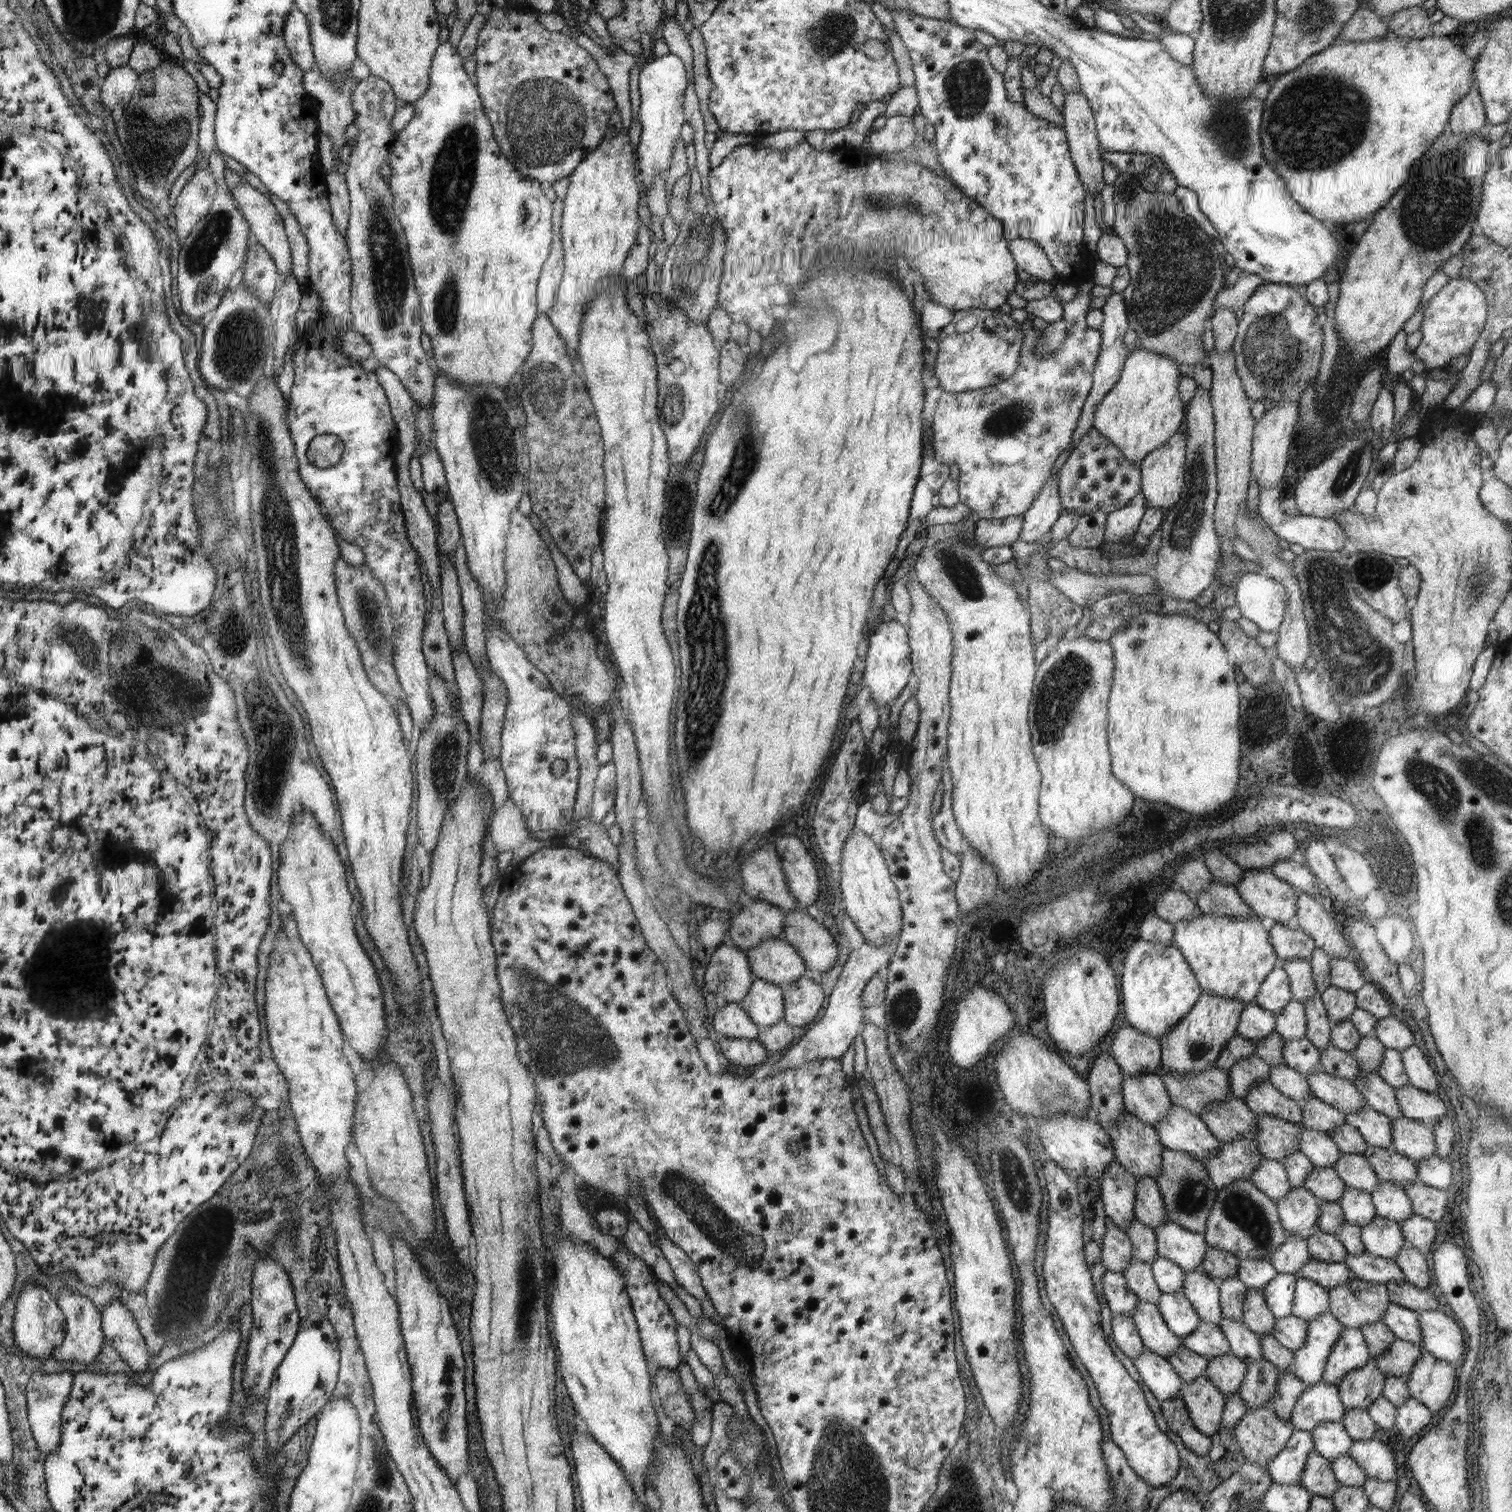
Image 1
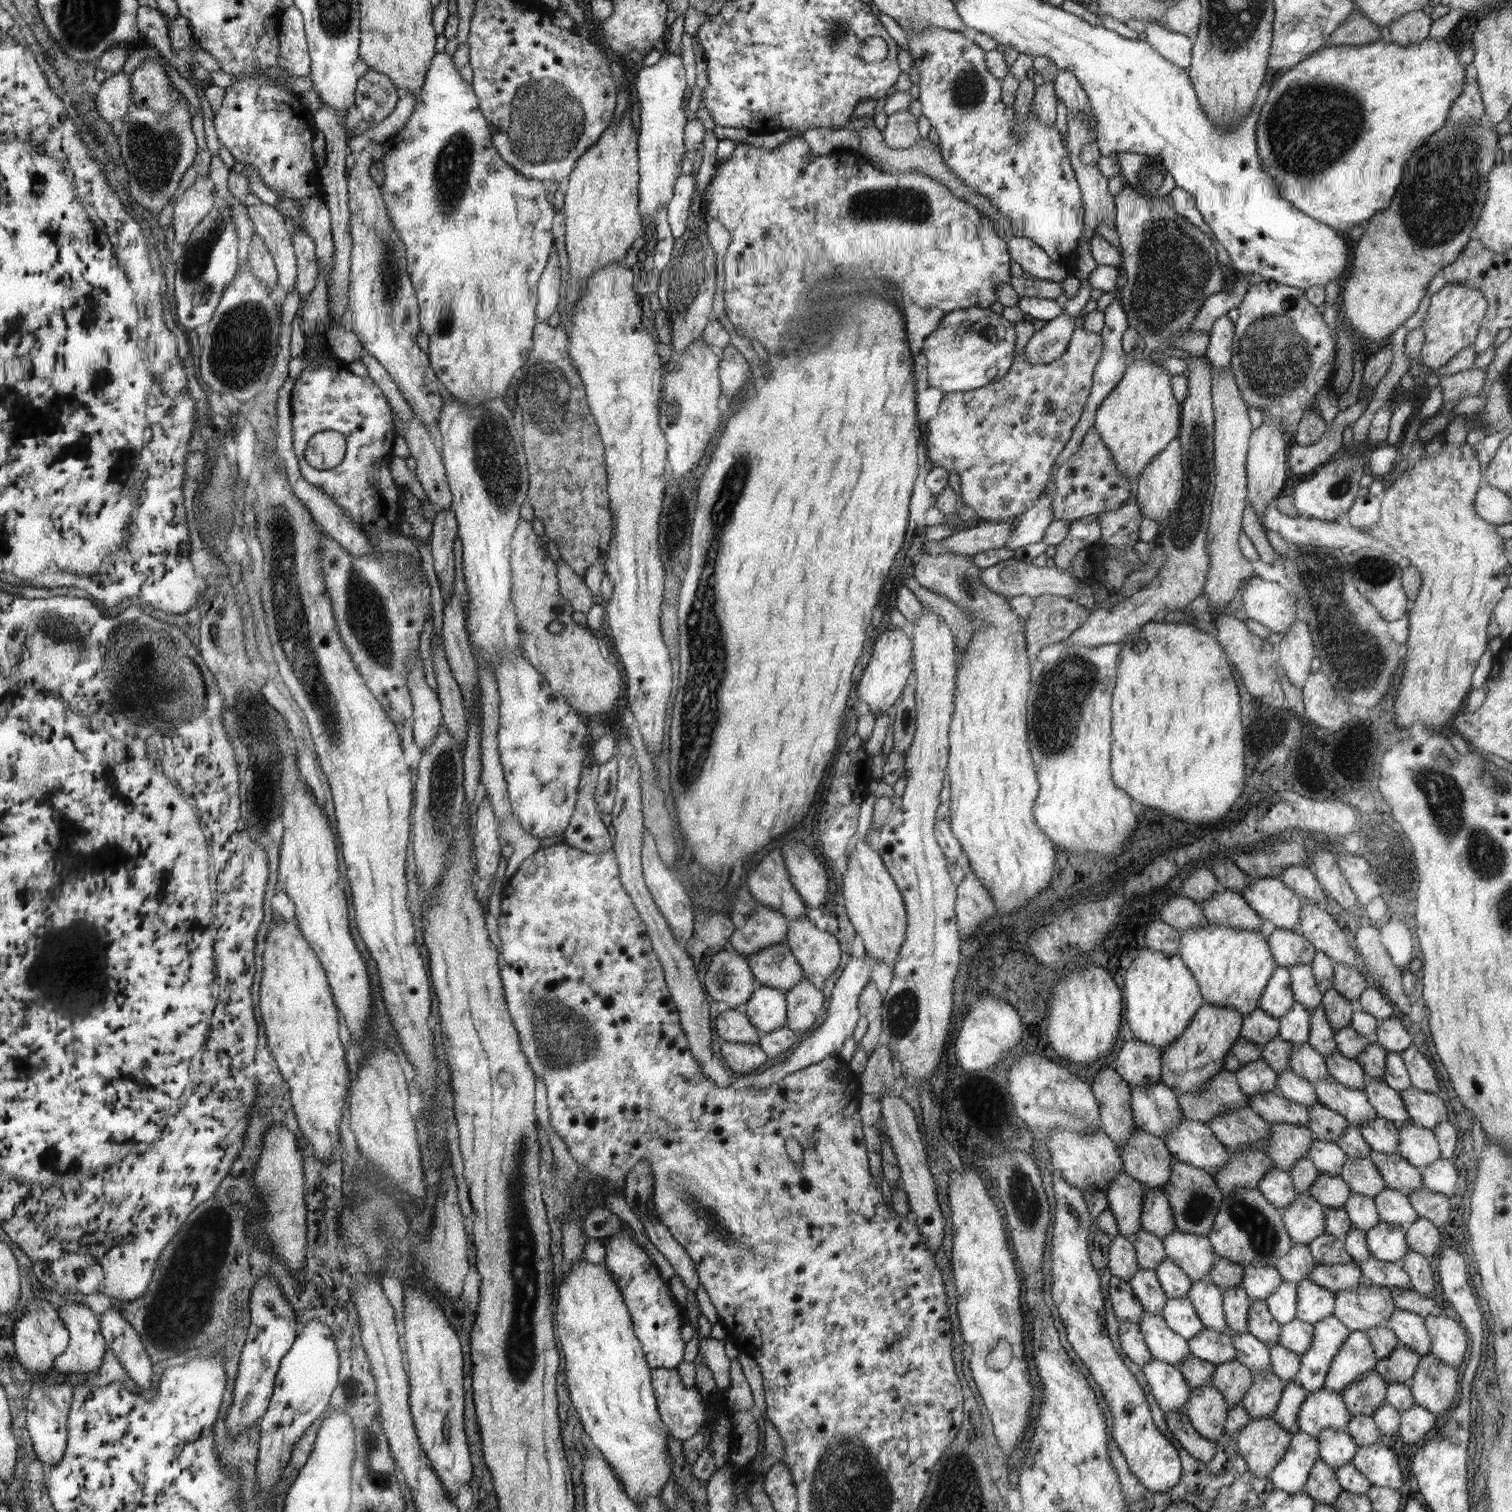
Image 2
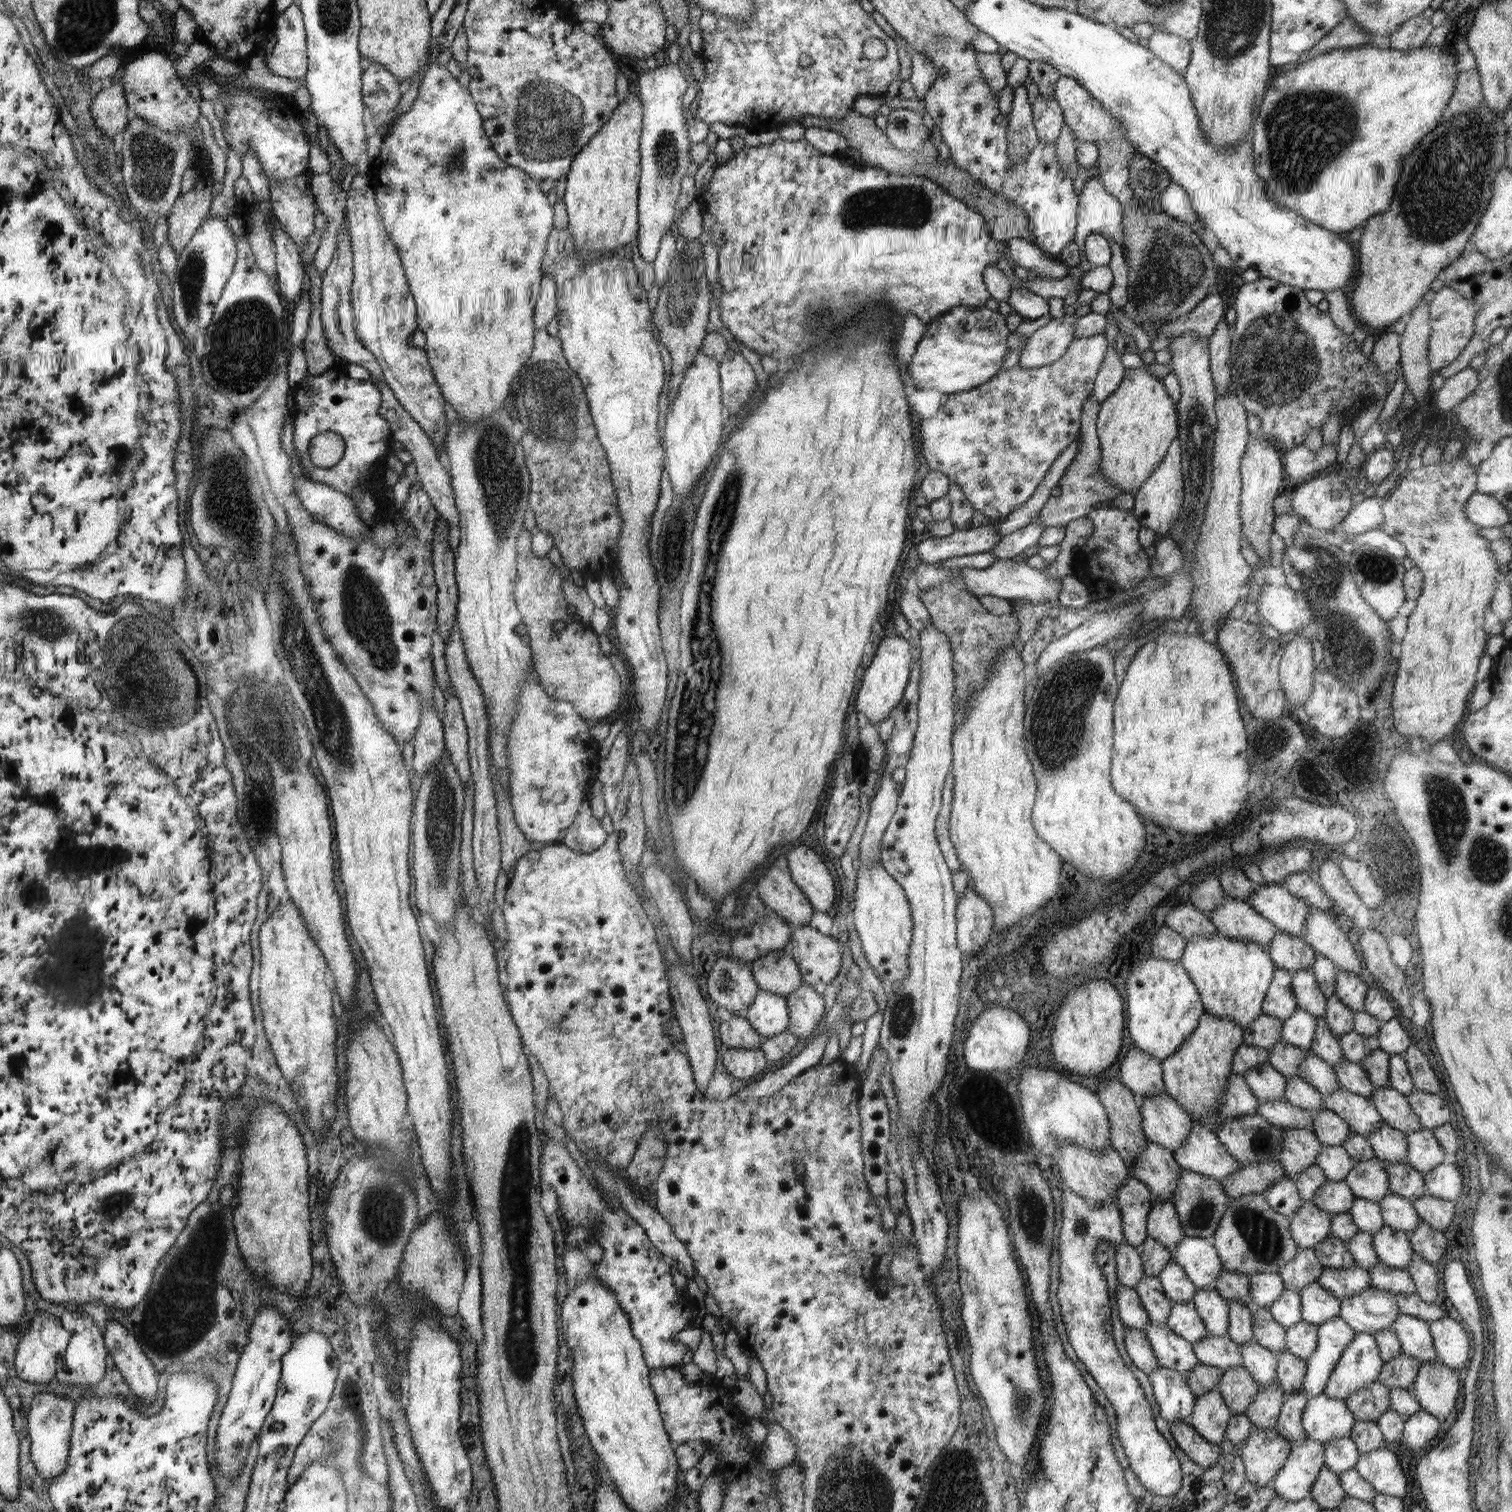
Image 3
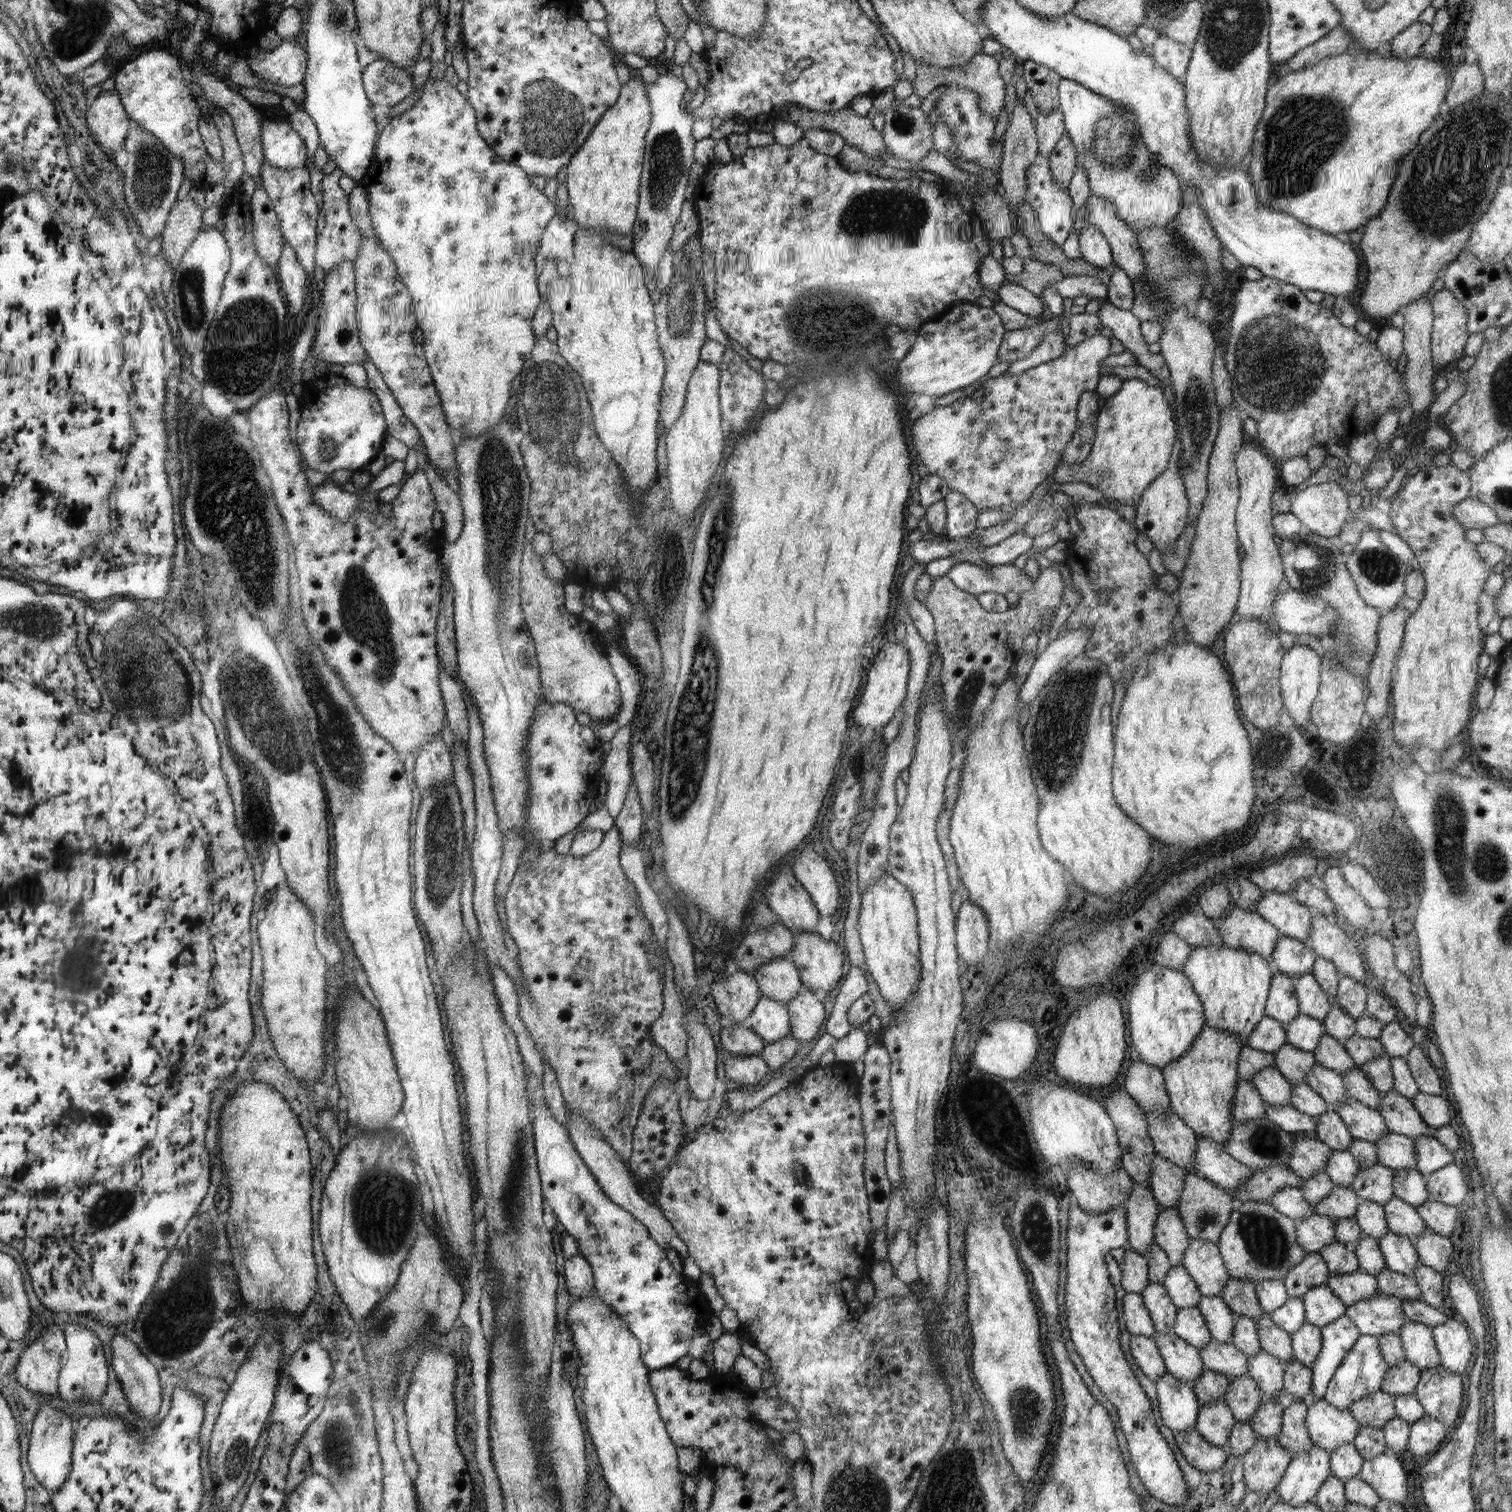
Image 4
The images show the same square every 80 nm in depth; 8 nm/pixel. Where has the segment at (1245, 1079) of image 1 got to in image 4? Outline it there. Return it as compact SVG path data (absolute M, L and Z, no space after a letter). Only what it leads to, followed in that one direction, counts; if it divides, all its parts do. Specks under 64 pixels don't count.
M1273 1066L1263 1068L1253 1076L1252 1084L1260 1096L1272 1106L1289 1104L1293 1086L1291 1082Z

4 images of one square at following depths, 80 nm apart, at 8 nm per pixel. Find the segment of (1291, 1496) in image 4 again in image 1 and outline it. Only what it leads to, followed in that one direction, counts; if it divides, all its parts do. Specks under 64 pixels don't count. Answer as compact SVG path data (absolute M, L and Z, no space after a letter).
M1295 1430L1288 1444L1267 1464L1267 1473L1278 1484L1301 1484L1303 1468L1308 1462L1308 1455L1315 1450L1312 1434Z

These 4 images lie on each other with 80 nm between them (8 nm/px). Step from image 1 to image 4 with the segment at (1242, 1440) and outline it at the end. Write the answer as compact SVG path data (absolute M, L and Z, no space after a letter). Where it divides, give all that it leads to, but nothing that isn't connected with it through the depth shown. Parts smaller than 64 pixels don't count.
M1257 1438L1254 1448L1241 1456L1247 1490L1274 1492L1288 1468L1291 1457L1277 1439Z

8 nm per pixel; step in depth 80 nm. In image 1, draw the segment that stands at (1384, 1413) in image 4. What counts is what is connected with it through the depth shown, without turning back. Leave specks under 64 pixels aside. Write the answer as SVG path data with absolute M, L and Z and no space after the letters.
M1374 1357L1366 1366L1350 1372L1337 1385L1338 1394L1345 1408L1367 1409L1383 1396L1386 1376L1376 1367Z

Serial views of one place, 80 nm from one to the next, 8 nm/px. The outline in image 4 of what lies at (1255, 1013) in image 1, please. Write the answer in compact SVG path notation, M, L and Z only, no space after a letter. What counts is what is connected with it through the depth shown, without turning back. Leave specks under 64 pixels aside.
M1265 1016L1248 1037L1247 1046L1262 1052L1275 1053L1286 1045L1285 1027L1278 1020Z

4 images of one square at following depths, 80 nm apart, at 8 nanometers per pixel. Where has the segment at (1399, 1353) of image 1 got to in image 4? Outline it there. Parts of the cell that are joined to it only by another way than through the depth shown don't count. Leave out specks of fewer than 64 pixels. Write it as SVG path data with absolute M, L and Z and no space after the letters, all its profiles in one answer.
M1404 1360L1395 1368L1389 1368L1384 1375L1381 1390L1392 1397L1413 1395L1420 1379L1421 1371L1410 1361Z

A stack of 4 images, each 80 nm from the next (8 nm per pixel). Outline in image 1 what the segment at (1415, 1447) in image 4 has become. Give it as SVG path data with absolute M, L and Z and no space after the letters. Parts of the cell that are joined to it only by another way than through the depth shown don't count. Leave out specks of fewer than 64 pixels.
M1414 1398L1408 1399L1402 1406L1397 1407L1395 1427L1408 1442L1418 1438L1420 1432L1426 1430L1426 1426L1432 1422L1434 1413L1424 1404Z

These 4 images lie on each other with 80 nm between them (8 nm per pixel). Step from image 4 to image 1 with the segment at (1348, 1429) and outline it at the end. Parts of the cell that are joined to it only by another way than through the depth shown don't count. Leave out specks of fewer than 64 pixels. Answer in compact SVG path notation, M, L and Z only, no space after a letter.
M1322 1380L1304 1389L1293 1408L1291 1422L1295 1430L1311 1432L1322 1423L1342 1423L1346 1411L1337 1386Z

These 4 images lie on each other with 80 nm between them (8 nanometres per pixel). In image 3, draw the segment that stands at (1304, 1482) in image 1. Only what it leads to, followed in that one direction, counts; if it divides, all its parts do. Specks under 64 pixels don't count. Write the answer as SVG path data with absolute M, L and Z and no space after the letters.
M1323 1466L1312 1485L1311 1498L1323 1510L1337 1510L1347 1494L1340 1484L1339 1475Z

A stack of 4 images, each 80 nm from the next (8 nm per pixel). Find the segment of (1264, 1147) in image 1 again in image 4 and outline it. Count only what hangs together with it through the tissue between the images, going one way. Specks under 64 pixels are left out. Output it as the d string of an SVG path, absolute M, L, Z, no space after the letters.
M1294 1134L1292 1138L1293 1149L1286 1164L1303 1179L1325 1172L1326 1163L1333 1153L1333 1148L1326 1146L1317 1137Z

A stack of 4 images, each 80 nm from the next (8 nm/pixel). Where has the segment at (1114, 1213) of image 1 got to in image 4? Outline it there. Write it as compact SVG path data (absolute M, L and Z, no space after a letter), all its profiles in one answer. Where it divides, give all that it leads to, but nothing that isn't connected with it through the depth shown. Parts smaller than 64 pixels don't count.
M1133 1183L1124 1204L1128 1229L1128 1248L1144 1255L1155 1242L1155 1222L1160 1205L1148 1186Z

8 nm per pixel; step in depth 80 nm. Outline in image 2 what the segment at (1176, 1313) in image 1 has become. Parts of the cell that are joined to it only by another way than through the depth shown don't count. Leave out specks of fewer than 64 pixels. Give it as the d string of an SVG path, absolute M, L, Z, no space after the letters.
M1169 1298L1164 1305L1162 1314L1166 1324L1183 1339L1189 1340L1205 1329L1190 1299Z

